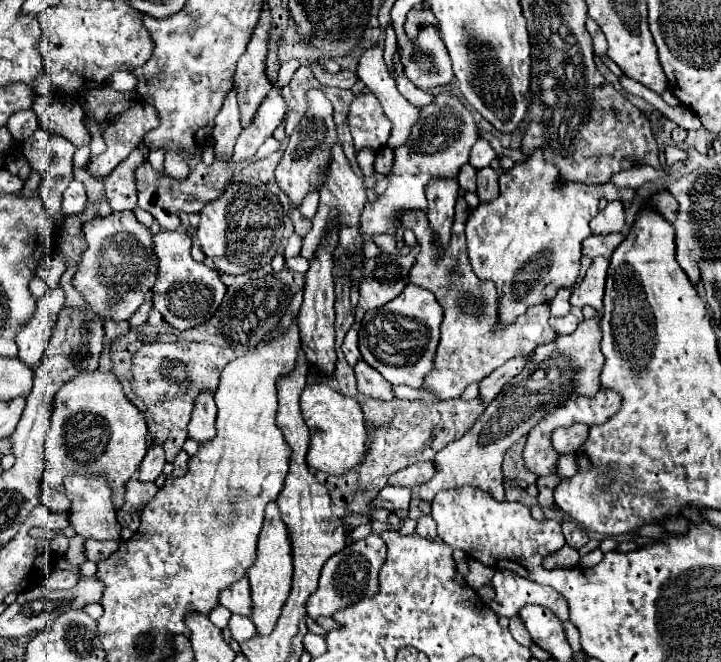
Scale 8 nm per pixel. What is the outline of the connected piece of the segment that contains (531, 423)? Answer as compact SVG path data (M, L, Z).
M600 314L590 320L582 320L580 326L568 336L556 336L550 344L542 344L530 354L526 368L514 376L502 388L502 392L486 406L484 414L474 422L470 432L450 442L434 458L438 468L436 476L420 486L420 498L432 500L438 490L460 488L464 484L488 490L496 500L504 498L502 460L506 450L518 442L550 412L566 404L570 396L594 396L600 390L600 372L604 366L604 354L600 352Z

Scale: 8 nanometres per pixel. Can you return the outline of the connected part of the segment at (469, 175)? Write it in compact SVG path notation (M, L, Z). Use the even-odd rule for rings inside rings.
M470 164L462 166L462 172L458 172L458 180L462 188L466 188L468 192L476 192L476 168L472 168Z

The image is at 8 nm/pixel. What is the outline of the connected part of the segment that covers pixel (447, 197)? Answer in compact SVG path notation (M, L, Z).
M434 180L426 188L428 198L428 220L440 236L440 244L448 244L450 228L454 220L454 204L458 198L458 180Z

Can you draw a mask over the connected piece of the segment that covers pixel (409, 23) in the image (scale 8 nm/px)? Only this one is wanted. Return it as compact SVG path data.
M410 10L408 12L408 18L406 18L406 24L404 24L404 30L406 30L408 38L410 40L416 40L420 28L424 28L424 26L438 28L434 14L430 10Z

